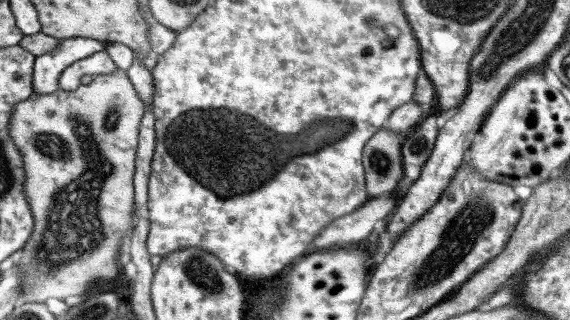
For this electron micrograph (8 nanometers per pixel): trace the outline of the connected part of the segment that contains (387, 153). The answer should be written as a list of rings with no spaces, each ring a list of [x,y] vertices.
[[[381,128],[364,143],[361,154],[368,197],[392,194],[403,176],[400,147],[405,134]]]

